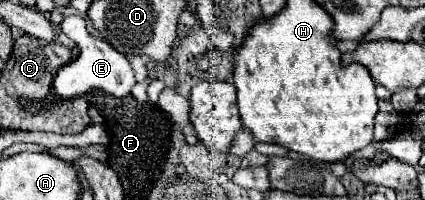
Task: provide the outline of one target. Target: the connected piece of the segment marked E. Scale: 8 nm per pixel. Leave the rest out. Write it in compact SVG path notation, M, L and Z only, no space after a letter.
M66 16L64 22L60 24L60 28L68 38L72 38L78 44L80 56L74 62L70 62L66 68L60 68L60 72L56 74L54 84L52 84L52 94L56 100L68 100L74 96L84 96L88 90L104 90L106 94L110 94L114 98L124 98L130 94L136 80L134 80L134 70L132 70L126 56L116 52L102 38L92 36L86 30L86 22L82 16Z

